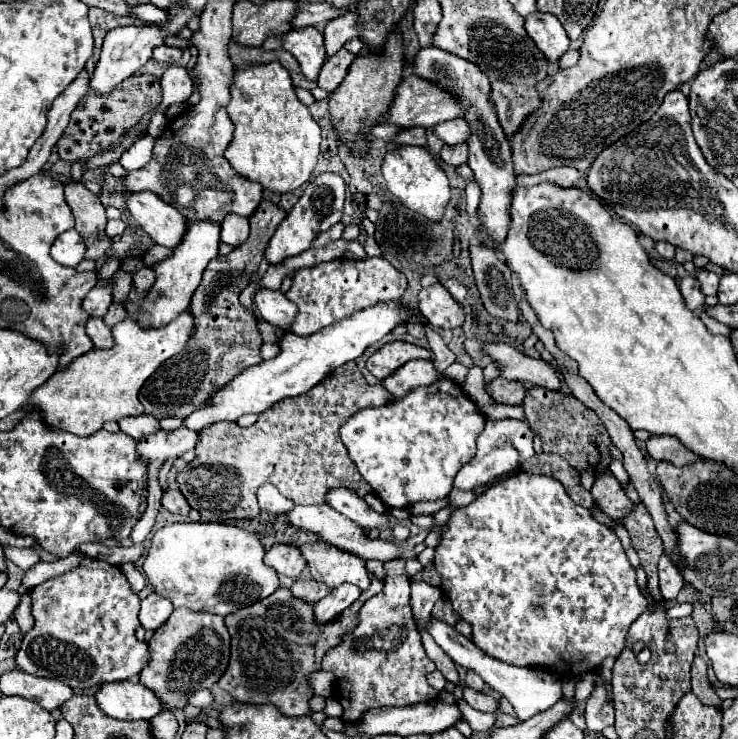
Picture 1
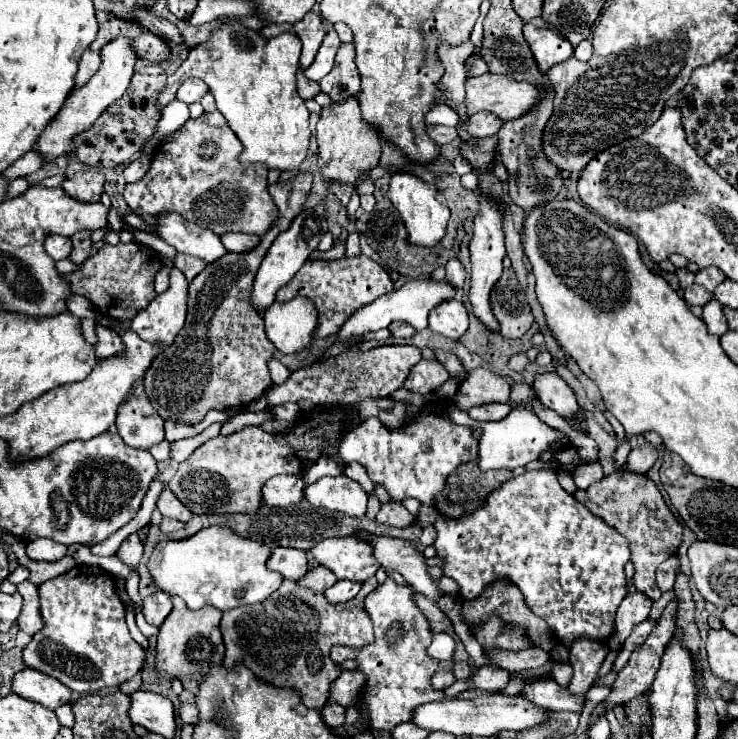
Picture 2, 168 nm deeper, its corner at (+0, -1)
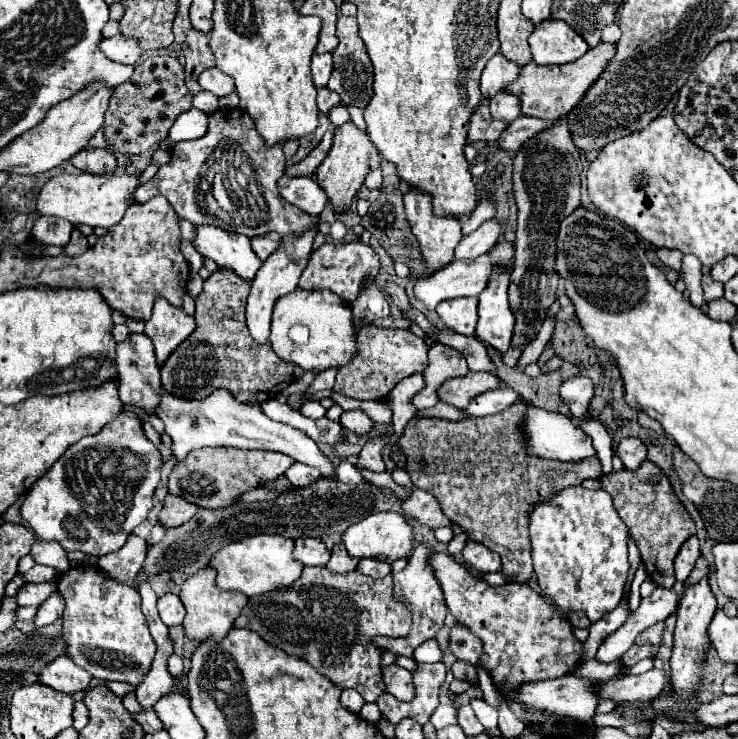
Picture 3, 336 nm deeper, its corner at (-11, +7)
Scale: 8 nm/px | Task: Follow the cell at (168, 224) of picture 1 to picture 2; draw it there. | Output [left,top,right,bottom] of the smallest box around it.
[158,214,228,264]

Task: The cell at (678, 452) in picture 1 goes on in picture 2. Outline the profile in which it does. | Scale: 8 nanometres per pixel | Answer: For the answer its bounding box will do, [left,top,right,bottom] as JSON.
[624,444,662,474]

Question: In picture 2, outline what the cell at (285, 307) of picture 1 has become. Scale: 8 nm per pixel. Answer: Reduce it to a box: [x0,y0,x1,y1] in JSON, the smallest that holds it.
[264,298,318,354]

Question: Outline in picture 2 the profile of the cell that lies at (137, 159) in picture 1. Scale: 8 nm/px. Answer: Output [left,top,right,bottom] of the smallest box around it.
[142,100,188,156]

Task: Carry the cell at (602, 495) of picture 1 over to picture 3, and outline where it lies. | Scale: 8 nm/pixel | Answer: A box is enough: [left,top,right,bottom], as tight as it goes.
[399,402,601,584]

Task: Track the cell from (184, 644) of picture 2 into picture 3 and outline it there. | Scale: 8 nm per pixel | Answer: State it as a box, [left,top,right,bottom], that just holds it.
[179,570,249,642]

